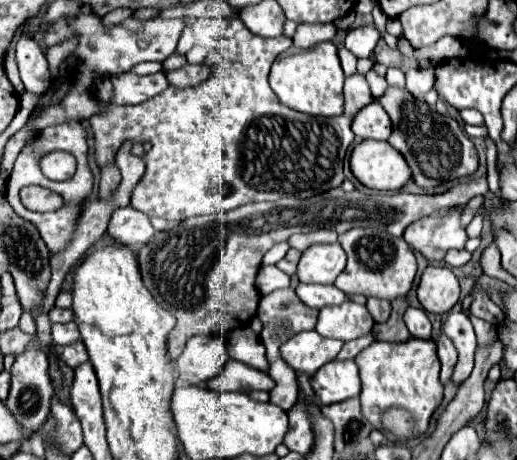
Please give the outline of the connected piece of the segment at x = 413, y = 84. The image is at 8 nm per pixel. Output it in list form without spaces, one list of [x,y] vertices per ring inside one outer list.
[[[431,60],[427,68],[411,68],[405,72],[407,76],[407,90],[415,96],[415,98],[423,98],[433,86],[435,86],[435,68],[437,68],[437,60]]]

